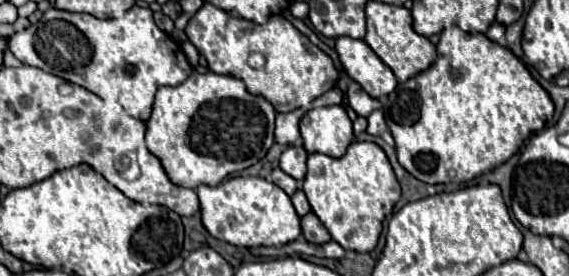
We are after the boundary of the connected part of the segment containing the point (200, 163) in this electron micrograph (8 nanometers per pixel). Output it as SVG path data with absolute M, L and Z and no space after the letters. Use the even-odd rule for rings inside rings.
M194 71L184 83L176 87L160 87L152 107L152 117L146 121L146 145L162 159L168 177L182 187L196 189L198 185L218 185L230 173L248 169L264 159L274 145L274 121L276 109L262 95L252 95L238 77L218 75L212 71Z

